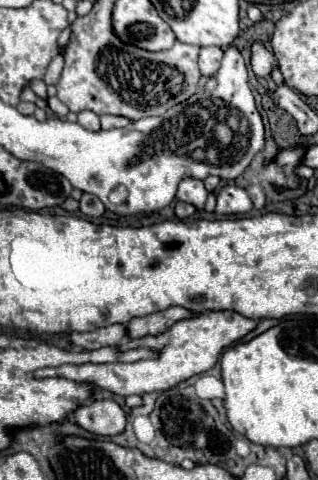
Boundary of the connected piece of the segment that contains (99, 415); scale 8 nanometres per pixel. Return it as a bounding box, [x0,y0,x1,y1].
[74,400,126,436]

